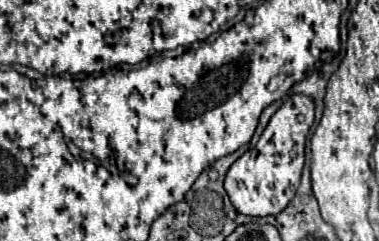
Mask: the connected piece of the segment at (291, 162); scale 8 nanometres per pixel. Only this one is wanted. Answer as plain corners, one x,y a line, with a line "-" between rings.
292,95
272,115
254,149
248,149
226,173
224,189
236,211
252,217
280,213
294,197
304,167
306,135
314,123
314,101
306,95

